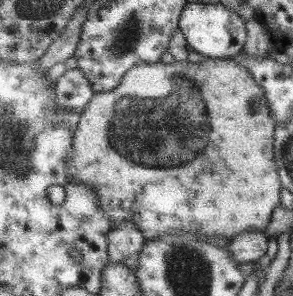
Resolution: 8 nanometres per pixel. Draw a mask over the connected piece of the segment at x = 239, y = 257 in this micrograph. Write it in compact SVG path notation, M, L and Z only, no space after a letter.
M251 231L236 236L226 246L234 260L245 268L260 260L268 250L268 235L264 231Z

